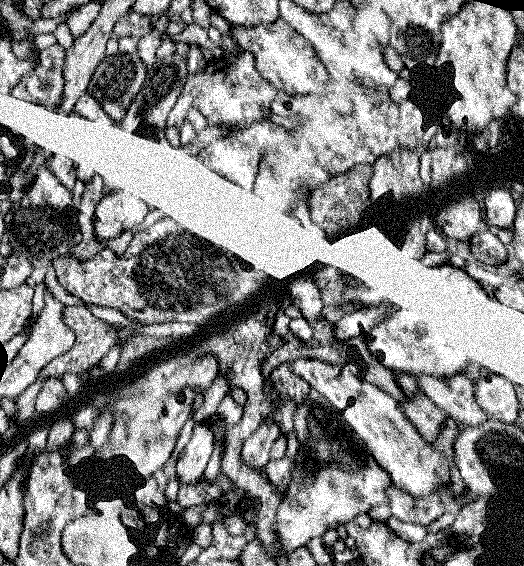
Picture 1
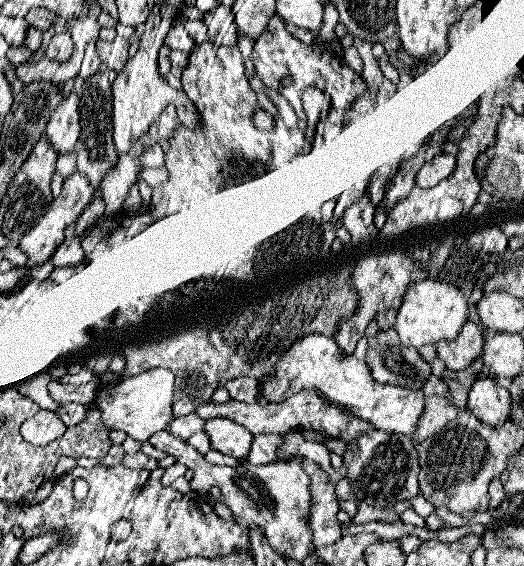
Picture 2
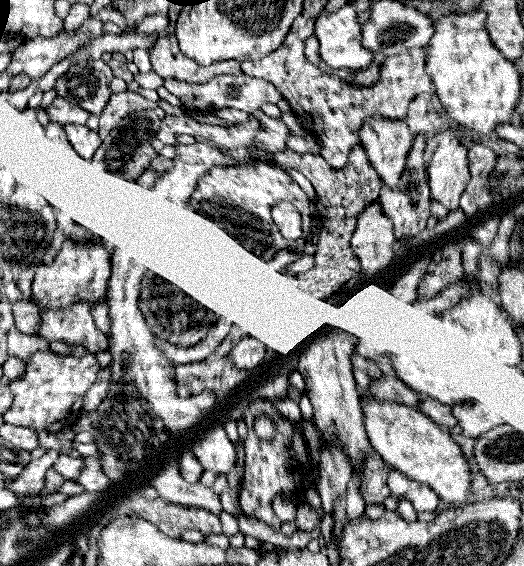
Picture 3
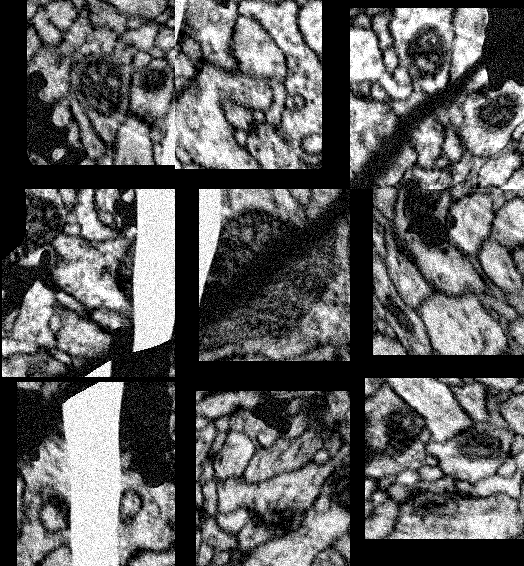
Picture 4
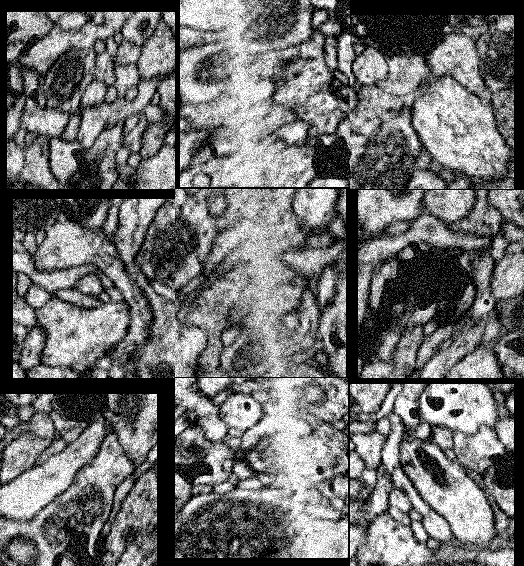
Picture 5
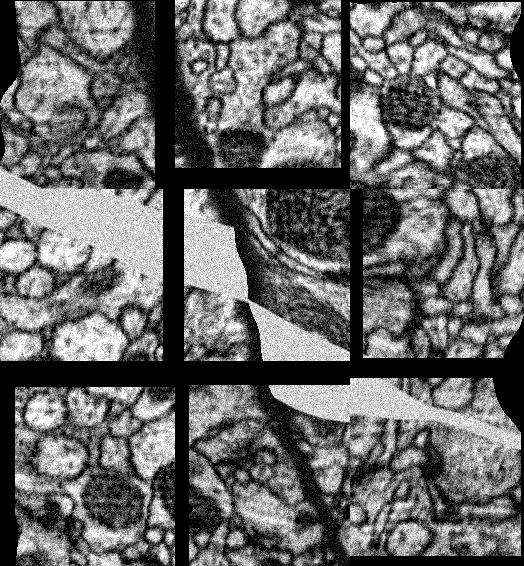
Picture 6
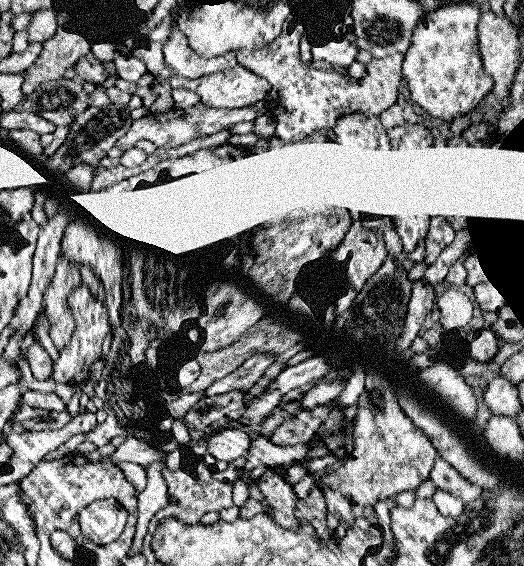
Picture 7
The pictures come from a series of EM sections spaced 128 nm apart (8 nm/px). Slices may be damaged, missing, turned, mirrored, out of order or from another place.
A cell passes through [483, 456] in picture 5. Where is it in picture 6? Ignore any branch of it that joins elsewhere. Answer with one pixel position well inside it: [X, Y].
[83, 412]

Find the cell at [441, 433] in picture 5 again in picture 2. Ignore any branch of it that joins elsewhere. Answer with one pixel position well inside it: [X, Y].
[438, 412]

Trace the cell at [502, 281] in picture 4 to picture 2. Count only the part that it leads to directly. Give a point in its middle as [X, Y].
[490, 240]

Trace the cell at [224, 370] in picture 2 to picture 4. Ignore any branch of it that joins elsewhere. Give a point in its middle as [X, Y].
[304, 290]

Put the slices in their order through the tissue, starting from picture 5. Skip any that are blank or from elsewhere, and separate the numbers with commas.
5, 3, 7, 1, 4, 6, 2

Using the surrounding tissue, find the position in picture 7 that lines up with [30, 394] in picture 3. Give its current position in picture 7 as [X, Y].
[54, 348]

